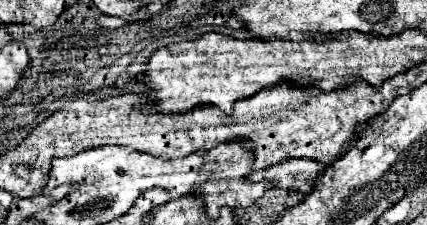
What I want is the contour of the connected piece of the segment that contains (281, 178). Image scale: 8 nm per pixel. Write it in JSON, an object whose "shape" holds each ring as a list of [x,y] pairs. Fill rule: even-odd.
{"shape":[[[286,158],[278,164],[272,164],[264,170],[256,170],[250,174],[250,180],[274,180],[278,188],[290,188],[290,190],[302,190],[310,192],[314,188],[314,182],[318,180],[320,172],[324,172],[326,164],[318,160],[308,160],[308,158]]]}

